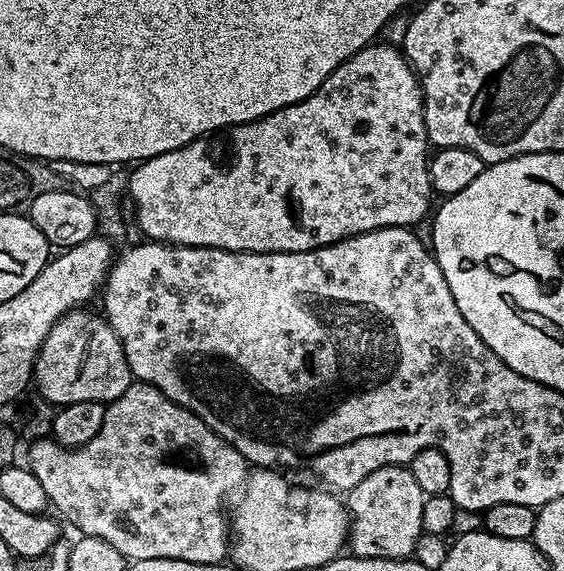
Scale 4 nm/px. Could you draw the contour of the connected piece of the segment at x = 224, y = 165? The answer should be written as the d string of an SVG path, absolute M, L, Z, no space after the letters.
M372 43L357 51L341 67L334 69L321 83L313 95L304 101L293 103L284 109L273 111L267 117L259 117L247 125L234 126L214 139L190 141L185 147L174 149L151 157L148 161L136 164L129 173L129 197L135 200L135 217L144 238L169 245L189 247L209 247L224 249L230 253L296 253L313 251L332 245L346 237L368 233L374 229L397 227L406 229L415 226L423 217L432 212L433 190L429 179L429 142L425 131L423 114L423 86L416 70L411 68L407 58L394 45Z

